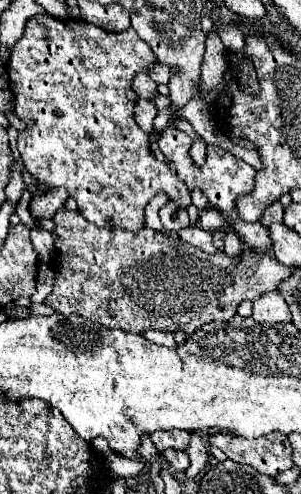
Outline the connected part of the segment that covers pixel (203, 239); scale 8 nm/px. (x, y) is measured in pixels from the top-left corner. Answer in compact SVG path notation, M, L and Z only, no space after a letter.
M186 227L184 231L180 231L180 239L198 247L198 249L202 249L204 253L218 253L218 249L212 243L212 233L202 229L202 227L194 227L194 229Z

